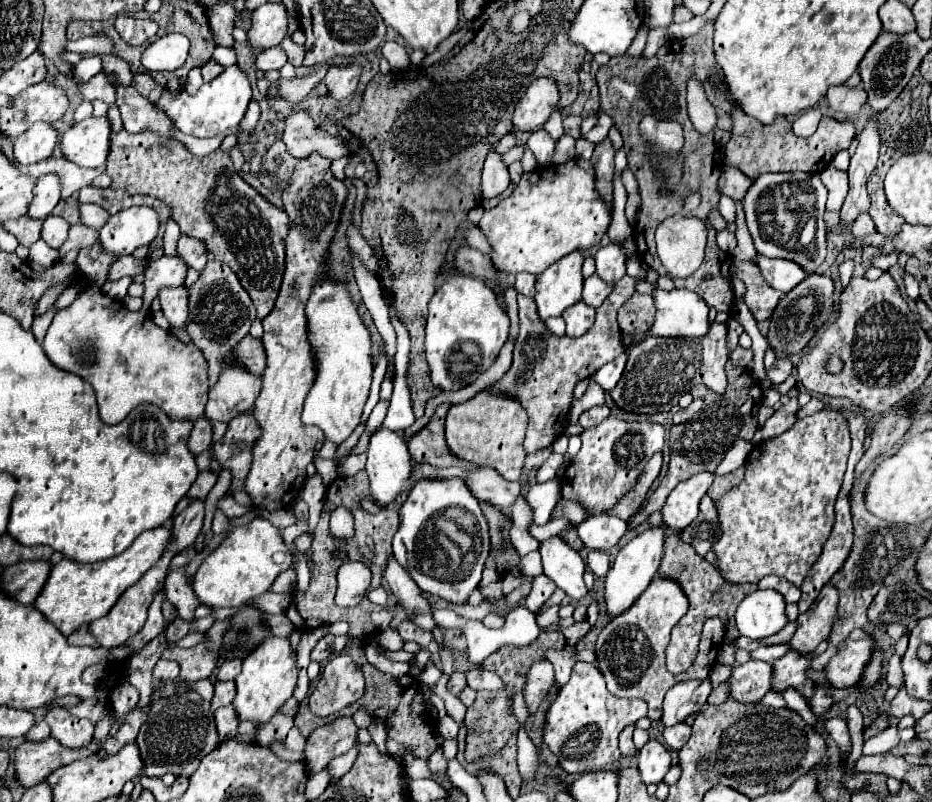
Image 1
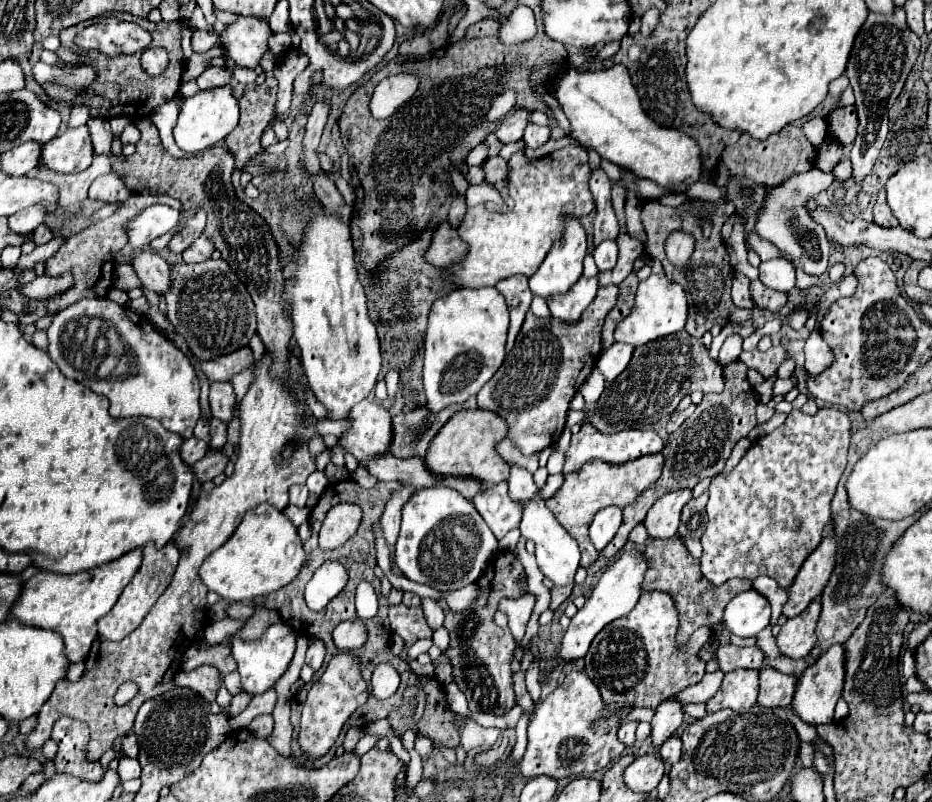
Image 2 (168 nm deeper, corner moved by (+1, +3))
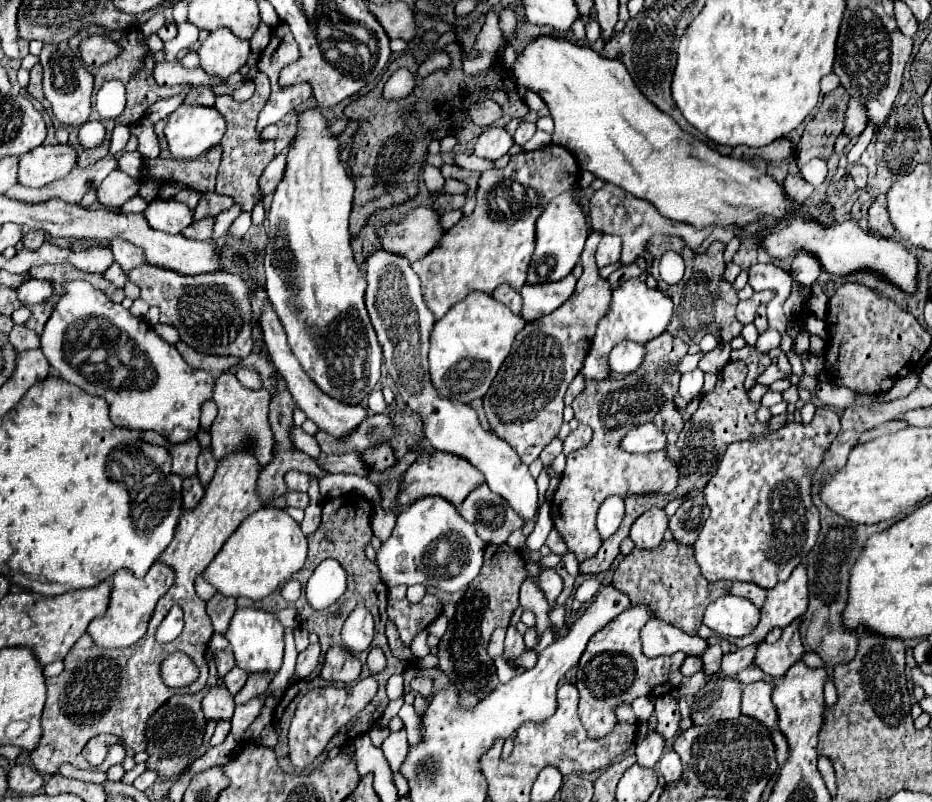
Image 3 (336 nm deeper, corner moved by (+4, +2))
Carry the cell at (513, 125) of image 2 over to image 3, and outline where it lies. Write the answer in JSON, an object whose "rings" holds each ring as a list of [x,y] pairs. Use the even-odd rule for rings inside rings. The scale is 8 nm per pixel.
{"rings":[[[487,128],[475,144],[475,154],[489,160],[497,160],[503,154],[507,154],[511,146],[513,134],[509,134],[505,128]]]}

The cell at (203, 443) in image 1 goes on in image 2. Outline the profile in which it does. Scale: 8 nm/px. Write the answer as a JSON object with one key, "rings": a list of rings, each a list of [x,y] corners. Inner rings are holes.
{"rings":[[[192,437],[192,439],[186,439],[186,441],[182,443],[182,447],[180,447],[180,457],[182,457],[182,461],[184,461],[186,465],[194,465],[198,459],[202,459],[202,457],[206,455],[206,451],[208,451],[208,445],[206,445],[204,441]]]}

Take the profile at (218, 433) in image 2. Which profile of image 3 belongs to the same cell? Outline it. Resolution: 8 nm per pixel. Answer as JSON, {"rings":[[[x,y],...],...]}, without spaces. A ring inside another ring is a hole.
{"rings":[[[201,448],[201,454],[199,454],[199,462],[197,462],[197,470],[199,470],[199,480],[203,486],[209,484],[209,480],[213,478],[215,474],[215,458],[213,458],[213,452],[211,448]]]}

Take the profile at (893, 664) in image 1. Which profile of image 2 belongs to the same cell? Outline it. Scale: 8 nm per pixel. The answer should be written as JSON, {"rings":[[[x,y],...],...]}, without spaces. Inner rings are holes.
{"rings":[[[912,649],[904,651],[904,657],[902,657],[902,675],[906,679],[914,677],[914,651]]]}

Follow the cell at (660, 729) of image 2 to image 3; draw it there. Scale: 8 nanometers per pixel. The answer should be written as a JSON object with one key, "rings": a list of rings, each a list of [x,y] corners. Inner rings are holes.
{"rings":[[[657,730],[649,732],[647,738],[637,746],[637,762],[641,766],[655,766],[657,760],[661,758],[663,754],[663,748],[665,748],[665,740],[663,736],[659,736]]]}

